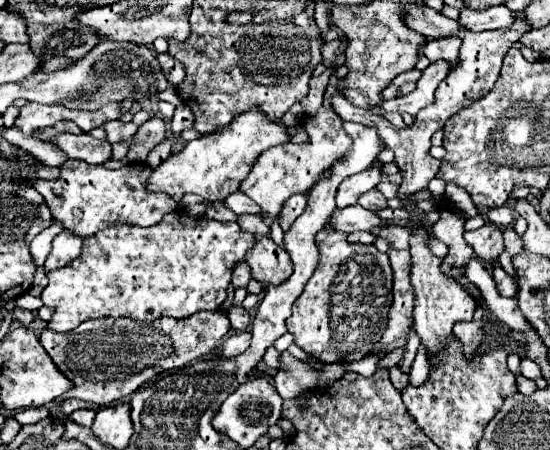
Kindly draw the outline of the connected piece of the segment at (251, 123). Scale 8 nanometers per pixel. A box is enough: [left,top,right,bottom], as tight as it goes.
[148,107,290,201]

